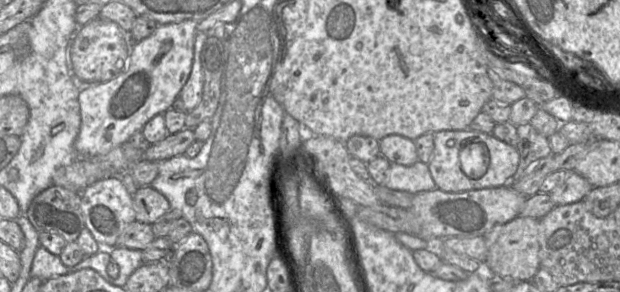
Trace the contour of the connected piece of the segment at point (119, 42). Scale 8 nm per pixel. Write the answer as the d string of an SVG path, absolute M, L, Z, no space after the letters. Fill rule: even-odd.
M102 18L92 20L81 28L71 47L73 74L89 86L110 81L126 69L132 42L130 34L116 22Z

